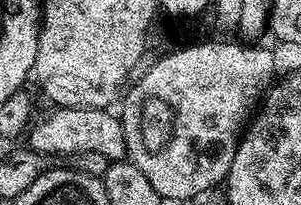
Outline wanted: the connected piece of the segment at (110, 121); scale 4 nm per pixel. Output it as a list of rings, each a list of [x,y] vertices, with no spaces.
[[[75,106],[51,109],[47,118],[39,117],[29,127],[29,149],[37,154],[99,154],[105,160],[122,160],[127,157],[126,130],[117,113],[105,110],[78,110]]]

